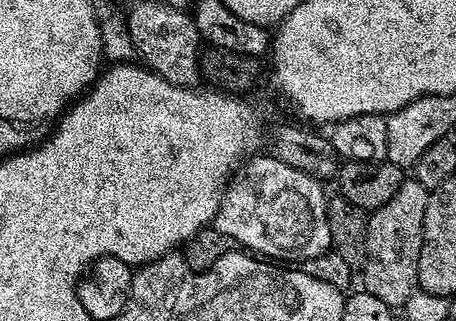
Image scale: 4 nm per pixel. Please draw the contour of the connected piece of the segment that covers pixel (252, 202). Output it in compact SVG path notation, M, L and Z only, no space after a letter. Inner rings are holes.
M271 153L260 154L253 154L239 168L240 175L233 174L232 184L230 179L223 188L214 220L216 230L226 233L241 248L272 261L303 261L329 250L332 238L321 180L278 161Z

